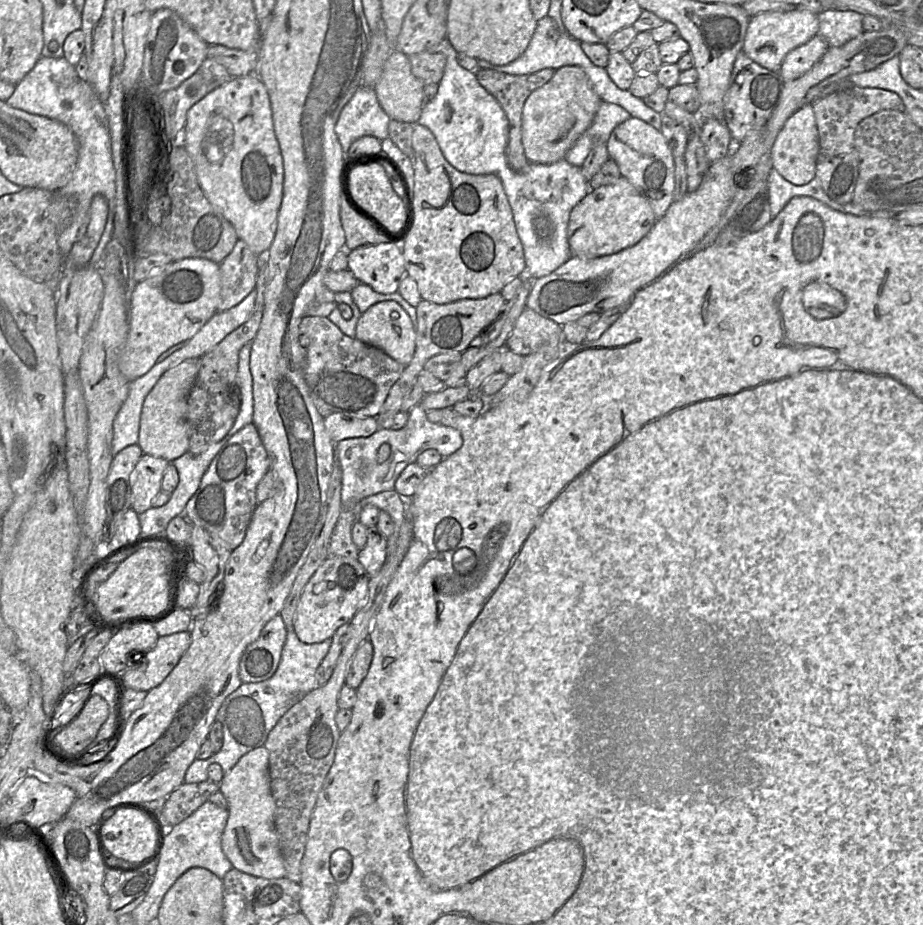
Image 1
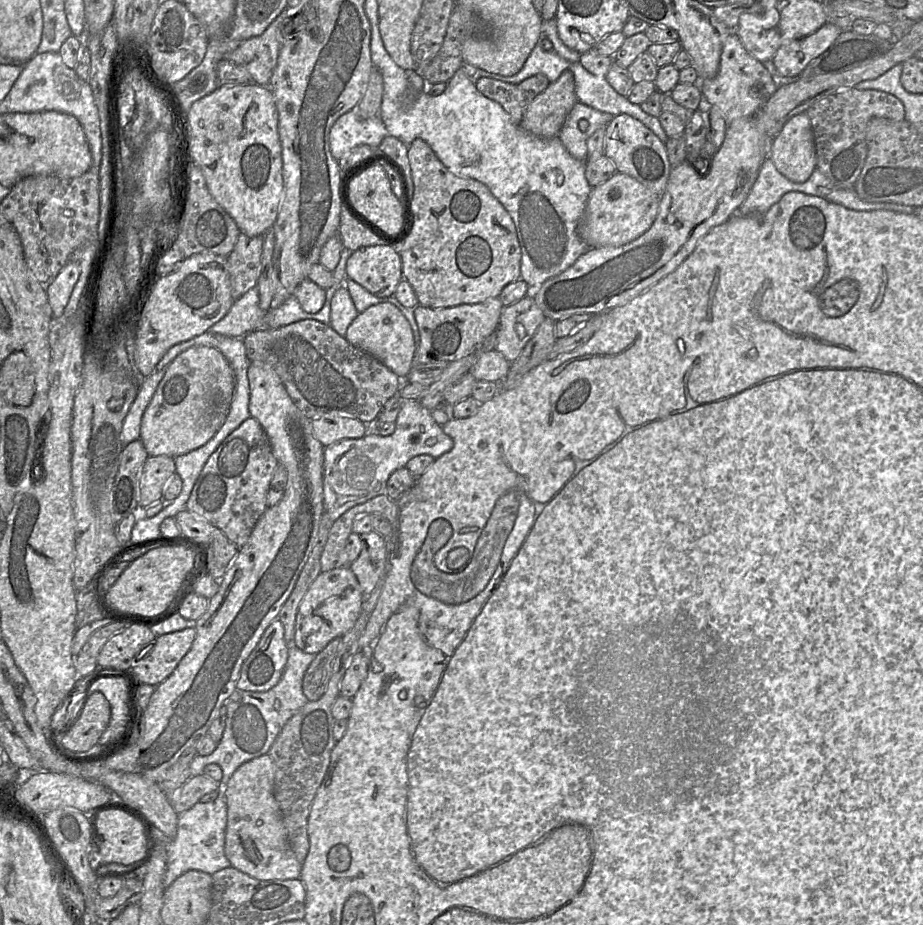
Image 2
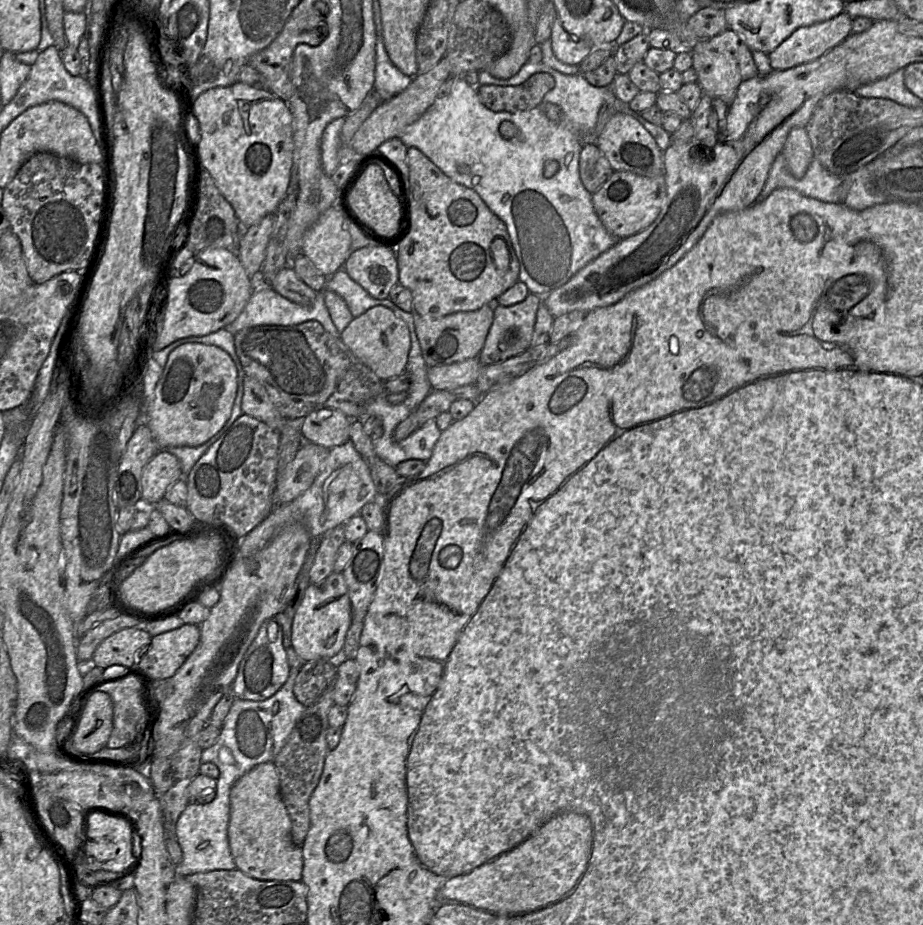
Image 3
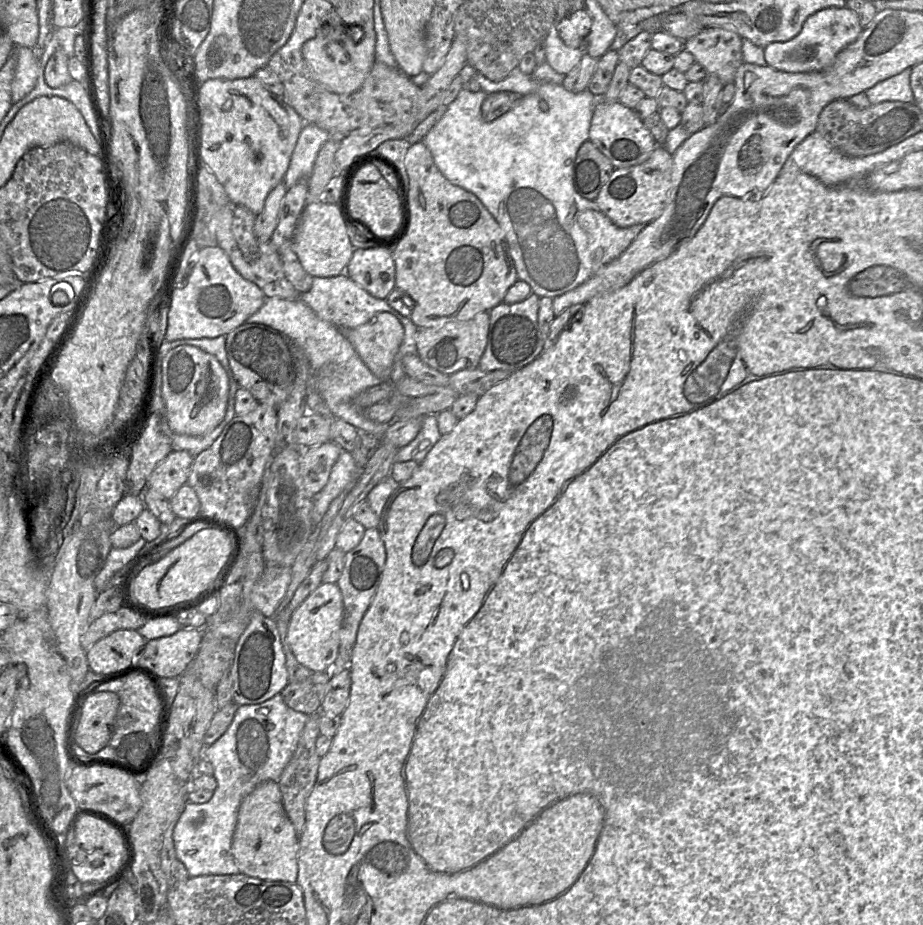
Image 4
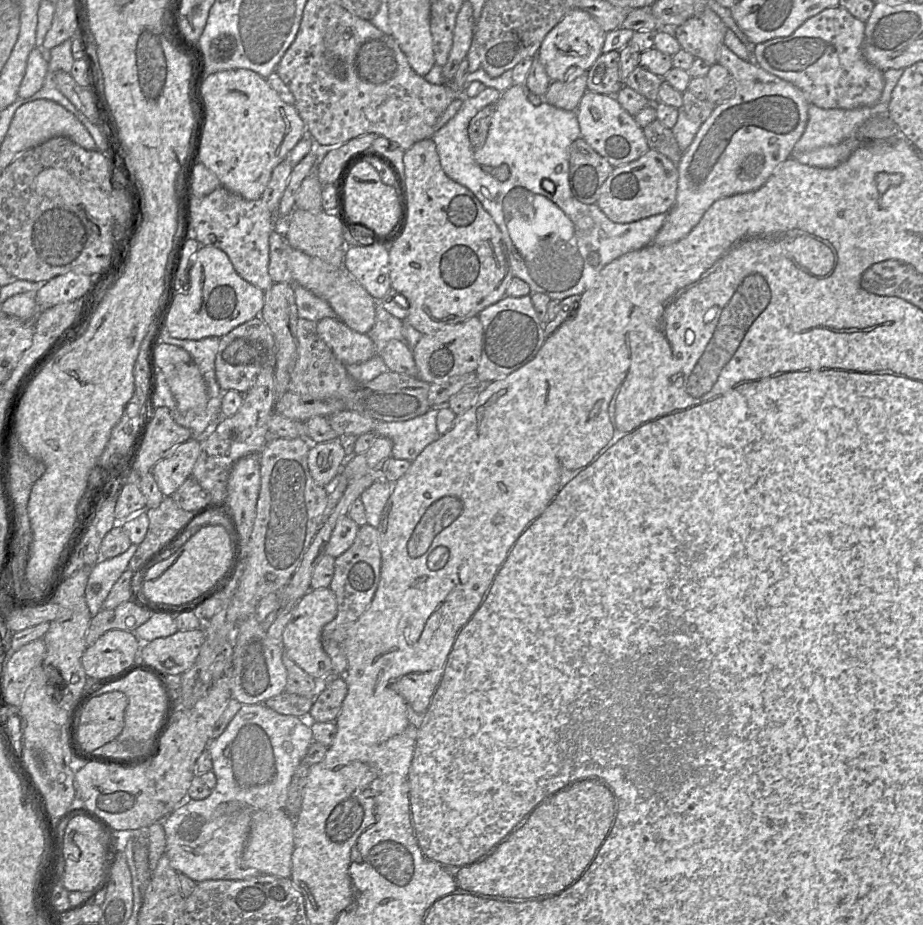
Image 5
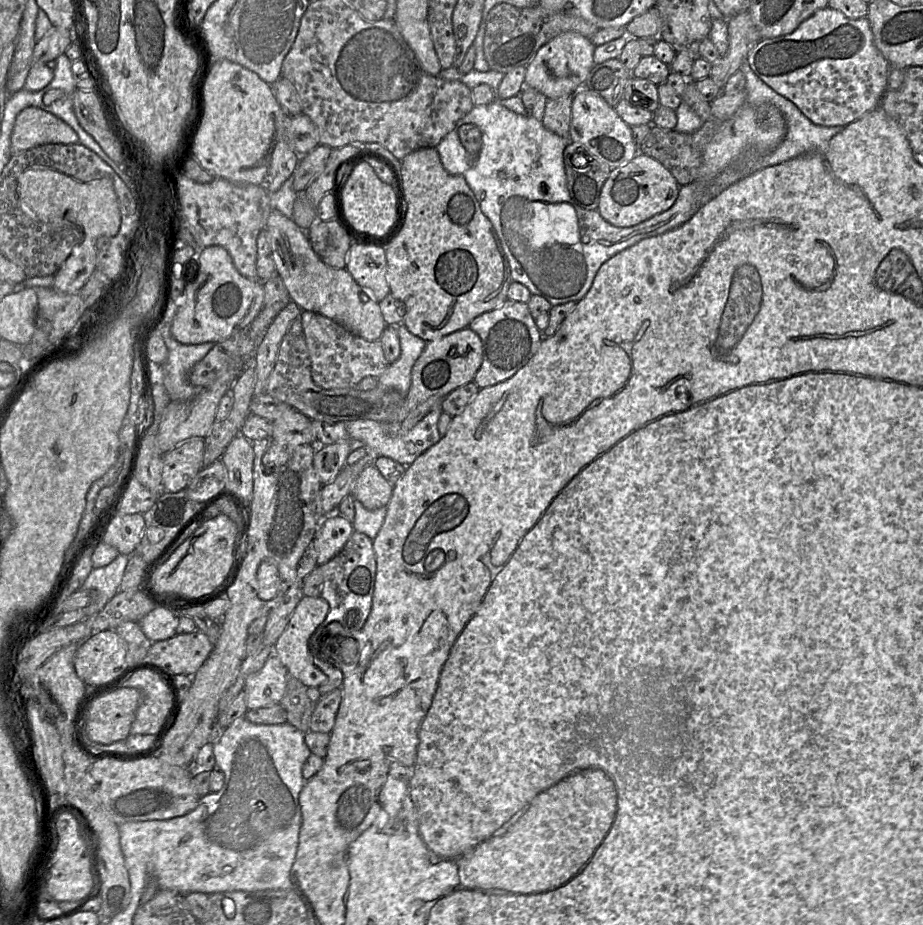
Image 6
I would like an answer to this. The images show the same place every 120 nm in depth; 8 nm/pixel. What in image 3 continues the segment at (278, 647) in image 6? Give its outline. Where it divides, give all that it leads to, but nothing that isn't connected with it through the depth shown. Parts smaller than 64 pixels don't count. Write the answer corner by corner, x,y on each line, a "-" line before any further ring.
332,572
321,583
310,584
306,588
292,621
292,646
304,662
338,659
342,656
351,622
352,610
345,578
342,573

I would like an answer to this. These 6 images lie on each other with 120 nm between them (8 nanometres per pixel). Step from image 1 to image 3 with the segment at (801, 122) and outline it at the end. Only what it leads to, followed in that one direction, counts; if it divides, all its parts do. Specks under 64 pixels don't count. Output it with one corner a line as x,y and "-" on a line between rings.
796,127
789,132
781,154
792,176
797,179
803,178
814,159
806,127

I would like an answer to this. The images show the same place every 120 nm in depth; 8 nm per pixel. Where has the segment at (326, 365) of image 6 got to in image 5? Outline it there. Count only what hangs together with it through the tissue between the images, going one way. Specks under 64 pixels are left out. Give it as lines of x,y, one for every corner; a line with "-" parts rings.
322,318
316,322
321,339
343,365
365,362
377,354
372,339
350,329
338,318

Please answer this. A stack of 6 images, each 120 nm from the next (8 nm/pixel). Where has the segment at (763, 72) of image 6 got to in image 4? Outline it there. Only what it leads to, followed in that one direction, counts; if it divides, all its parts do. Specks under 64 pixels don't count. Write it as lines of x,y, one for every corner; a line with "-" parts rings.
847,7
825,8
810,15
792,39
786,42
773,42
763,48
764,59
769,67
788,73
820,72
828,69
837,54
853,43
863,28
857,15

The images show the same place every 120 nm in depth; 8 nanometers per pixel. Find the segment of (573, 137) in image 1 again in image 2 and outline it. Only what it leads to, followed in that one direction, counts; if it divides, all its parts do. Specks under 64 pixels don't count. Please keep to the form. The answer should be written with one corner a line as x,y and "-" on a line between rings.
565,70
533,99
520,126
538,137
556,137
577,102
574,75
570,70

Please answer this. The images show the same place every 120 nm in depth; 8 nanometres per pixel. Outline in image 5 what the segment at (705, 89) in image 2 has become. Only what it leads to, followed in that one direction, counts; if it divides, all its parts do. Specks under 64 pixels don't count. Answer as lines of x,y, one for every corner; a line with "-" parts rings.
708,6
676,27
673,34
683,50
712,66
717,63
717,52
724,45
727,29
720,17

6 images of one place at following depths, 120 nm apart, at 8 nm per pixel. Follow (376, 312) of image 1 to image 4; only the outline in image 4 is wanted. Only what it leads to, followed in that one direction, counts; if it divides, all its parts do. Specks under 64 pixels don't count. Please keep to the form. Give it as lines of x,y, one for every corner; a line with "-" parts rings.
380,312
367,323
347,330
345,337
375,376
390,381
394,359
404,338
403,325
394,315

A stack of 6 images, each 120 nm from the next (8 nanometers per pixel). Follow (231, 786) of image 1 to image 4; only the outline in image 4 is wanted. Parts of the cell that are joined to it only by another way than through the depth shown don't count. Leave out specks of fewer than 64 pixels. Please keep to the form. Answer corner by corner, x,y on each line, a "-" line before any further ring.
264,781
243,799
238,811
231,849
240,873
262,880
296,883
299,839
285,812
278,782

